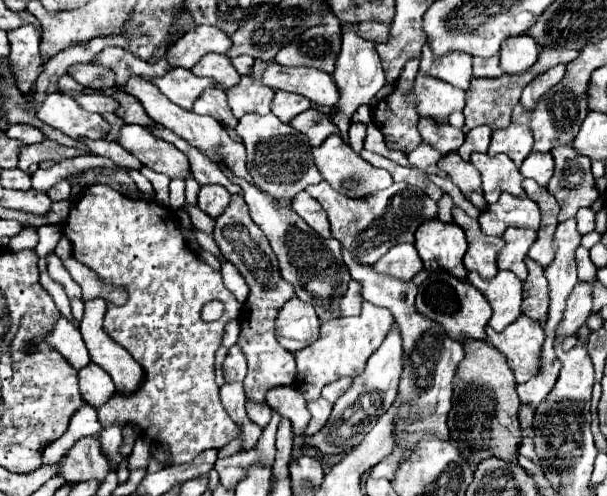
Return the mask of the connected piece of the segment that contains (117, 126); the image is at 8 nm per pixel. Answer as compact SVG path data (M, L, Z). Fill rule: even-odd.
M105 113L105 115L103 115L103 119L111 123L111 133L108 133L105 139L107 141L116 141L119 131L121 131L121 125L125 125L125 121L123 121L123 119L119 119L115 113Z

